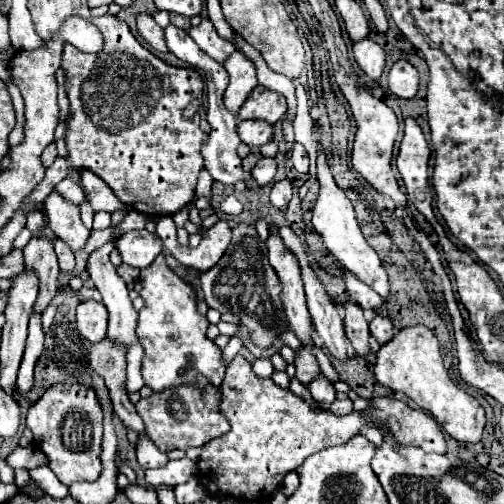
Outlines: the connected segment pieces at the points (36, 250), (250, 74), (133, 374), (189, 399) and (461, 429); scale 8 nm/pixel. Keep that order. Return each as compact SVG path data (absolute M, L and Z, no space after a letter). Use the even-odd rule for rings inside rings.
M44 216L44 232L40 236L32 236L24 248L24 262L32 268L40 278L40 294L34 304L34 312L44 312L44 308L52 302L56 294L56 276L58 276L58 260L52 248L52 228L48 228L48 218Z
M238 50L224 62L224 68L230 74L230 84L224 92L224 106L228 108L228 112L236 114L242 108L246 96L250 96L252 88L256 88L258 84L256 70L254 64Z
M110 240L106 242L102 248L94 250L88 258L88 274L94 282L94 286L98 288L98 292L102 294L102 302L104 306L108 308L108 314L110 314L110 320L108 320L108 334L106 334L106 340L114 342L114 344L122 344L126 348L126 382L124 382L124 388L126 392L140 392L140 388L144 386L144 380L142 380L142 374L140 374L140 364L142 364L142 344L140 340L136 338L136 316L138 312L134 310L132 306L132 300L128 296L128 288L126 288L126 282L116 274L116 268L112 266L110 262L110 252L116 248L116 240Z
M198 376L192 384L182 384L174 390L142 398L136 404L136 412L144 420L146 432L160 452L170 452L174 448L188 450L192 446L204 446L208 440L228 432L228 420L218 412L218 398L218 388L210 386L206 378Z
M408 326L394 334L388 344L382 344L376 362L374 362L374 378L378 384L388 386L392 390L404 392L412 398L422 410L430 412L436 422L456 440L460 442L478 442L484 430L484 408L478 404L474 396L460 390L446 374L446 368L440 358L440 346L436 336L426 326Z

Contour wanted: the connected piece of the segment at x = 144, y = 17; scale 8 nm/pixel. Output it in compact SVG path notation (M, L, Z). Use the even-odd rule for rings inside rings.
M146 12L138 14L138 16L136 16L136 26L138 26L140 36L142 36L152 48L156 48L156 50L160 50L160 52L166 52L166 50L168 50L168 48L166 48L166 42L164 42L164 30L154 22L154 18L152 18L150 14L146 14Z

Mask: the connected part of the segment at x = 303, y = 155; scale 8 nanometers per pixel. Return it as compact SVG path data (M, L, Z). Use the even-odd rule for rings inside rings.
M294 142L294 148L292 148L292 164L298 172L308 172L308 152L306 148L300 144L300 142Z

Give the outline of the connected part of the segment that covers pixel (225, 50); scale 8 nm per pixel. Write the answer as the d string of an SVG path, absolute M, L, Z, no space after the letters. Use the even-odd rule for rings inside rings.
M202 18L202 22L194 28L190 28L188 34L198 44L198 48L202 52L206 52L210 58L214 58L218 64L222 64L236 50L232 42L226 42L224 38L218 36L214 24L208 18Z

